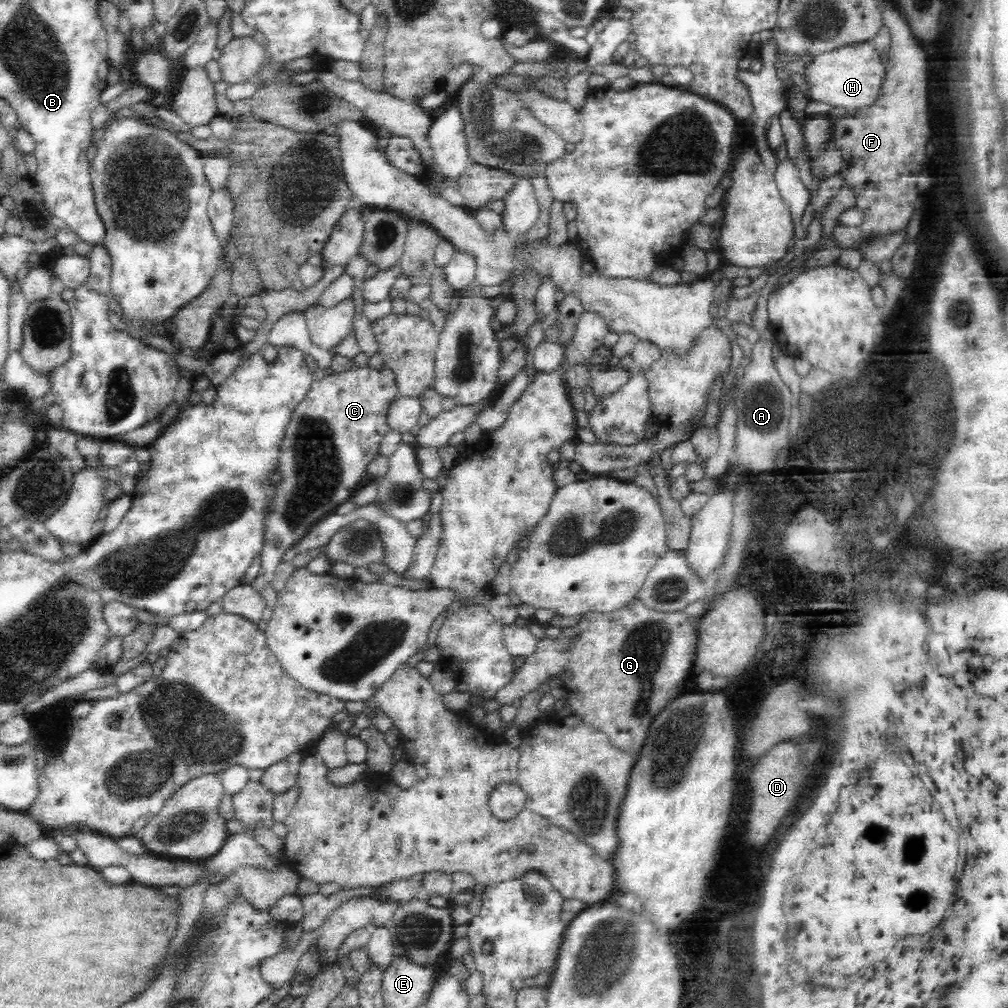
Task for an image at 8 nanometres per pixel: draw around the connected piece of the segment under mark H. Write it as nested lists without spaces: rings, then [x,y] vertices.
[[[866,41],[814,55],[813,60],[804,66],[804,77],[812,100],[831,104],[835,112],[858,110],[874,104],[878,98],[882,80],[886,76],[884,64],[885,60],[874,49],[874,43]]]

